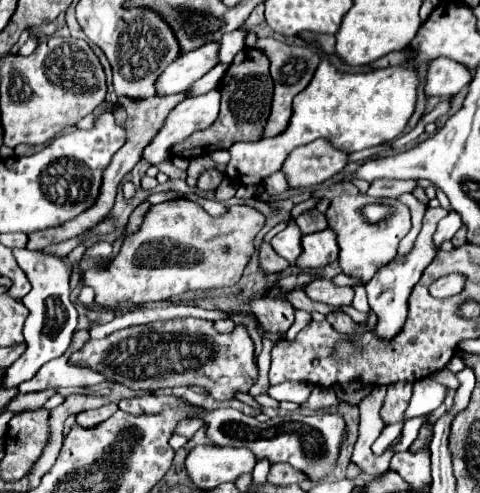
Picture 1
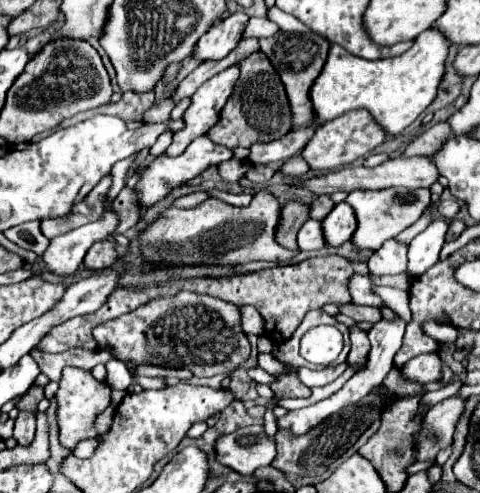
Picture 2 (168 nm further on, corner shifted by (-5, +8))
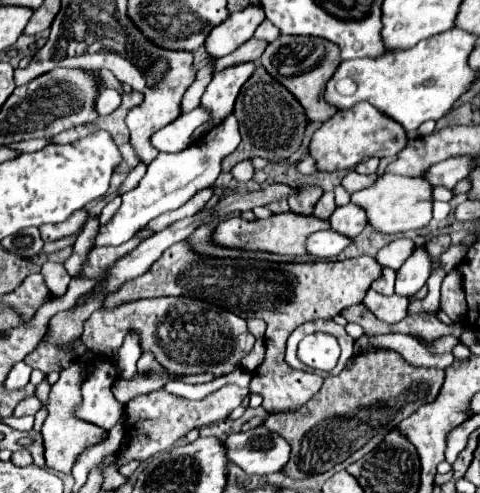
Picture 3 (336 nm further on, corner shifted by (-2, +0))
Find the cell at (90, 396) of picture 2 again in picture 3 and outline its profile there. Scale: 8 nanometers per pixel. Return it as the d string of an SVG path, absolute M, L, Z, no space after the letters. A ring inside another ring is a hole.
M71 364L69 368L61 370L61 378L51 386L47 400L47 420L43 422L43 446L45 446L45 464L51 470L71 474L75 460L79 454L83 454L87 448L99 444L105 438L105 432L89 422L77 420L73 416L75 406L81 403L81 382L85 380L87 370L83 364Z

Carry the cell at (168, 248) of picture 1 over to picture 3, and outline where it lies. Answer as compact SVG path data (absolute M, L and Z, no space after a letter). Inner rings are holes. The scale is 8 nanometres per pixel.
M285 212L285 214L273 214L267 220L255 220L255 222L247 222L243 218L227 218L217 226L213 238L219 246L301 256L307 252L307 248L305 248L307 236L311 236L313 232L319 232L319 230L327 230L327 228L331 228L331 224L327 220L319 220L315 216L299 216L295 212Z

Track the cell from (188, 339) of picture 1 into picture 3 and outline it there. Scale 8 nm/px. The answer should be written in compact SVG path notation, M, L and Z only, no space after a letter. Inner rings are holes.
M189 296L135 300L119 304L111 310L99 308L85 322L81 338L91 352L113 358L131 328L141 334L143 350L151 350L155 360L173 374L229 374L239 368L241 358L255 344L255 336L247 330L247 322L243 318L211 302L195 300Z

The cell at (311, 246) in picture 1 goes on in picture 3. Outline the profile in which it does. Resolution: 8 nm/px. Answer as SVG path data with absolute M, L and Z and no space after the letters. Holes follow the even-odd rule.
M345 204L345 206L339 206L333 216L329 218L331 222L331 228L349 236L349 238L355 238L357 234L361 234L361 230L365 228L367 224L367 216L363 212L363 208L359 208L357 204Z

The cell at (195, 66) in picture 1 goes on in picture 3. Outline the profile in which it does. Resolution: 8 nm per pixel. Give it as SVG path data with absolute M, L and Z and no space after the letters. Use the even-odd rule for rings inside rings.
M249 4L245 10L239 10L231 14L223 24L219 24L211 34L207 36L207 52L213 58L227 56L241 44L245 44L257 30L257 26L265 20L265 12L261 4Z

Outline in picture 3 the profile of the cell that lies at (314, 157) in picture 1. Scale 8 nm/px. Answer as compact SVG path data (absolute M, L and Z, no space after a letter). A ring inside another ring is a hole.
M367 102L355 104L355 108L339 110L331 120L323 122L319 130L315 130L311 142L309 142L309 154L317 162L317 170L345 170L355 168L359 162L377 156L377 158L391 158L395 156L403 146L407 144L407 136L395 120L387 120L383 112L379 112L375 106Z

